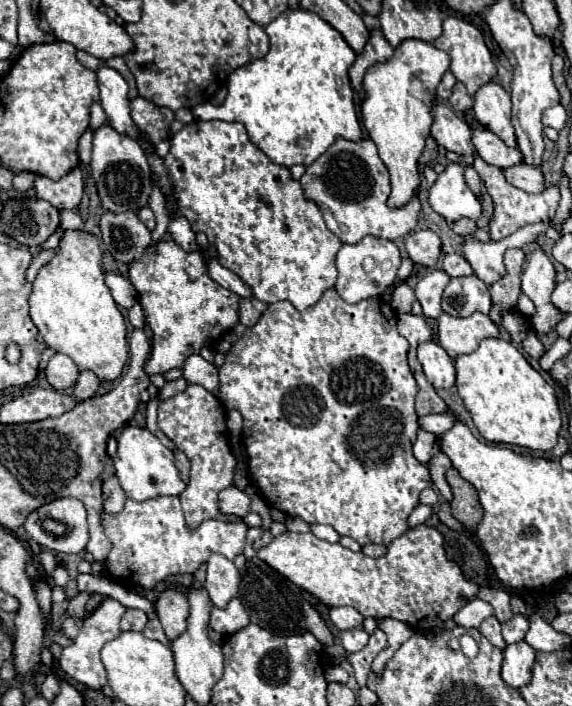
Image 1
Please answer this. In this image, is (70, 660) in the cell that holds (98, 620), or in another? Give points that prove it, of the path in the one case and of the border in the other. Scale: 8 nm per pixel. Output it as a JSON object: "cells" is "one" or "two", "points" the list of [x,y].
{"cells":"one","points":[[87,627],[91,639]]}

